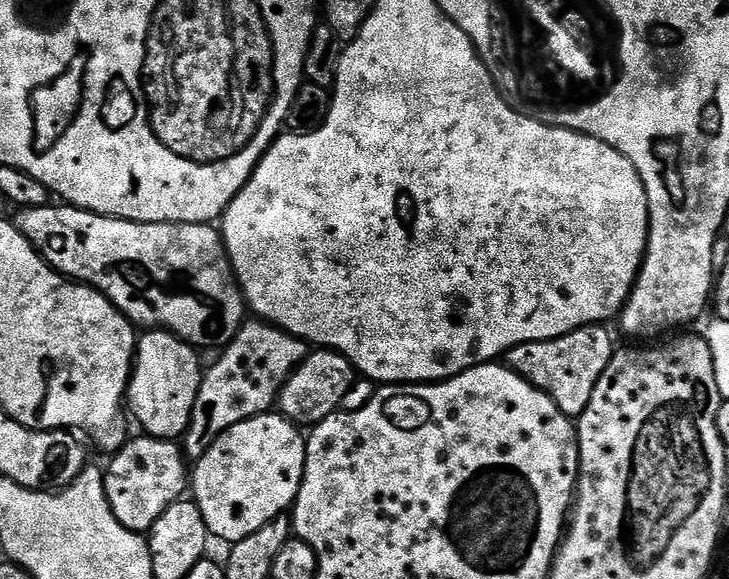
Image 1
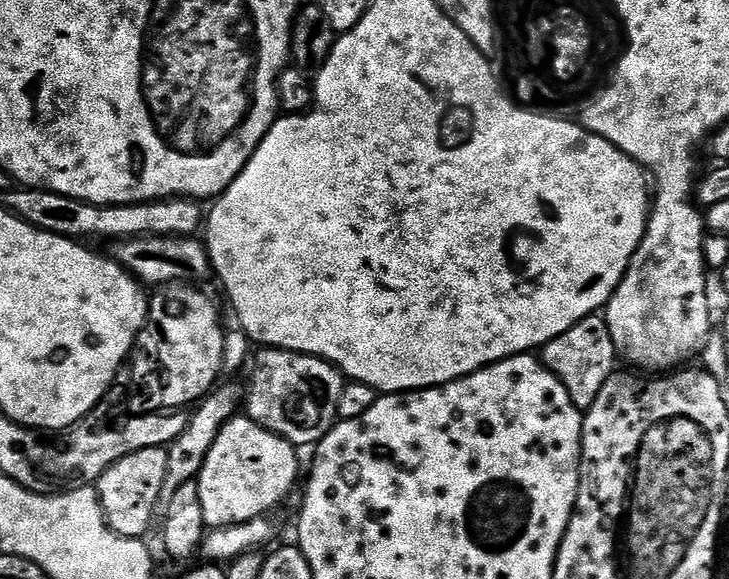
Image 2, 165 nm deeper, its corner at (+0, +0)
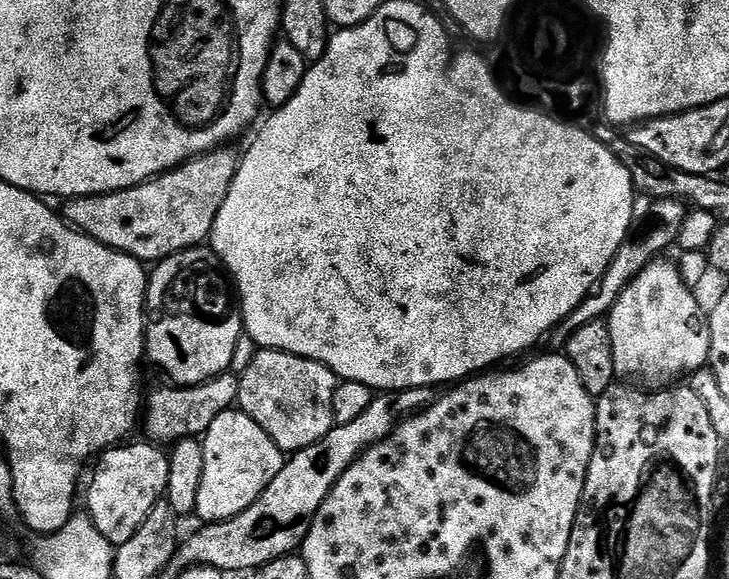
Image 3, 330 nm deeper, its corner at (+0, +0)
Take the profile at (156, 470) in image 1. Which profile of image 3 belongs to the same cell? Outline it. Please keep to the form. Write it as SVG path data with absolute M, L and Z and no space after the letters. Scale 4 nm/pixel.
M152 442L132 443L121 443L103 453L88 484L86 515L94 522L98 534L113 546L130 542L168 490L169 453Z

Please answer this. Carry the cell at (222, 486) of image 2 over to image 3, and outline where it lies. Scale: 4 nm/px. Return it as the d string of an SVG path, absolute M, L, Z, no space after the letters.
M229 410L214 418L214 426L204 433L204 461L202 462L202 482L198 486L198 502L195 514L204 524L217 524L223 520L242 514L278 478L286 456L280 447L244 412Z

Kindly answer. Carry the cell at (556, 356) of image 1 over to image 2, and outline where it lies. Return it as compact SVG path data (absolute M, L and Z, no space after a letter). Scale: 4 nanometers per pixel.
M603 315L587 316L578 322L566 334L554 338L542 349L542 359L547 368L566 386L566 394L582 410L594 406L594 398L598 398L602 386L617 371L618 353L614 346L614 338L610 334L610 326Z

